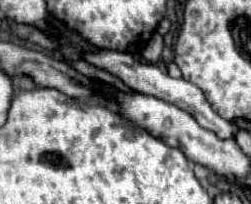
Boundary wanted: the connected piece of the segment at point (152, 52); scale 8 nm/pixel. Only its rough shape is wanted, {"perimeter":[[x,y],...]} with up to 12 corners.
{"perimeter":[[154,33],[142,57],[156,63],[162,57],[162,35]]}

